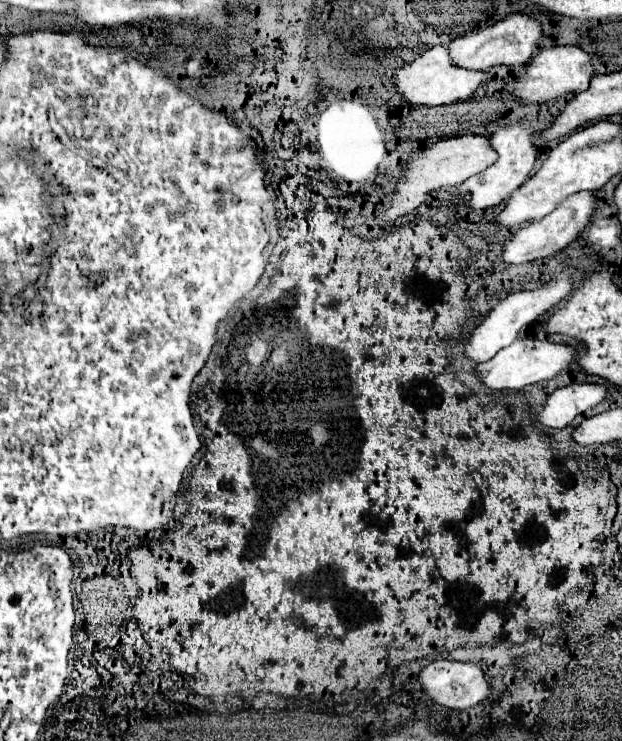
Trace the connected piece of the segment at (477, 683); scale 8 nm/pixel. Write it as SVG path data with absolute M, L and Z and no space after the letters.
M435 660L431 662L421 674L419 680L423 684L423 690L437 702L447 708L467 710L491 696L491 684L487 680L487 674L475 666L473 662L453 662L453 660Z

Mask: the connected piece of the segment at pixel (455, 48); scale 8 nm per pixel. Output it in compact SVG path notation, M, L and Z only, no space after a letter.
M511 12L503 20L487 26L485 30L471 32L467 36L455 38L449 44L449 50L451 50L451 60L457 66L475 68L475 70L491 68L491 66L515 68L515 66L523 66L525 62L531 60L531 56L539 48L541 40L543 40L543 30L541 30L541 22L535 16L521 14L521 12Z

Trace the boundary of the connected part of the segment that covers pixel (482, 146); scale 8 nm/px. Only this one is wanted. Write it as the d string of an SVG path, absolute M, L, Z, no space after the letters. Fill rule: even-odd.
M479 134L445 138L437 144L433 144L433 148L423 150L421 154L413 154L405 168L403 178L397 184L397 192L393 196L391 208L387 210L387 218L393 220L397 216L411 212L425 200L427 192L461 184L463 180L471 178L473 174L483 172L483 168L489 168L493 162L495 162L495 148L491 148L491 138L479 136Z

